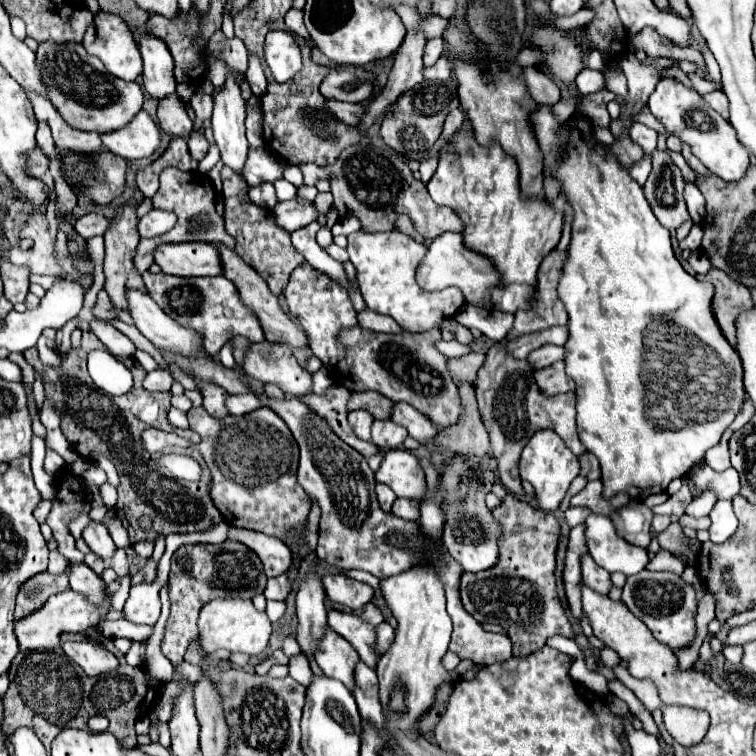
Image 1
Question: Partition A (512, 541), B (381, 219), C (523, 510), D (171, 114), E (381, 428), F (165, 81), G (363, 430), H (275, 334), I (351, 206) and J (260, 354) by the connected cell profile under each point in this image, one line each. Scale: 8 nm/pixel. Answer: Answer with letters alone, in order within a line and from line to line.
A C
B I
D
E
F
G
H
J

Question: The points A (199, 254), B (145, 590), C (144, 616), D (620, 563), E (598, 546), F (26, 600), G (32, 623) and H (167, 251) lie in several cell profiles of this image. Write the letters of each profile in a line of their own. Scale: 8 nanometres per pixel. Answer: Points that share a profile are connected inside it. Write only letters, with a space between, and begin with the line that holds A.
A H
B C
D E
F
G

